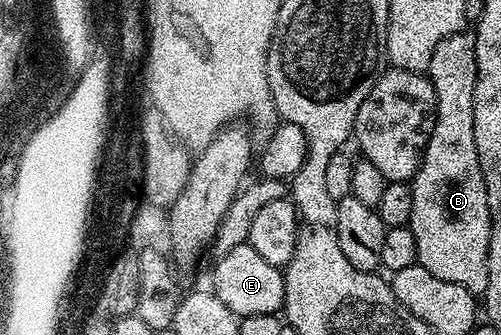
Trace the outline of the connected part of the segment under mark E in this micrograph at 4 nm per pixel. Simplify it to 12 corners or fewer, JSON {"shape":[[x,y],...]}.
{"shape":[[249,243],[215,260],[210,290],[238,317],[275,315],[284,272]]}

